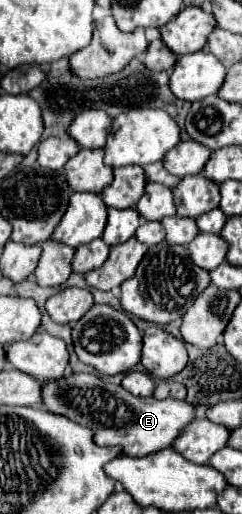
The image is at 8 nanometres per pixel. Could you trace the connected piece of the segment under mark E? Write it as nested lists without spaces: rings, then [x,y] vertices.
[[[67,374],[59,382],[45,382],[43,408],[95,430],[95,442],[99,446],[123,446],[129,456],[147,456],[171,448],[197,418],[195,406],[187,400],[139,398],[129,394],[123,386],[105,382],[95,374]]]

